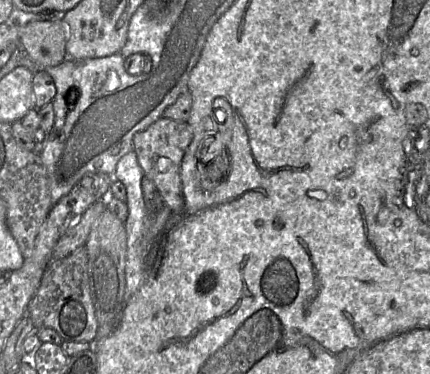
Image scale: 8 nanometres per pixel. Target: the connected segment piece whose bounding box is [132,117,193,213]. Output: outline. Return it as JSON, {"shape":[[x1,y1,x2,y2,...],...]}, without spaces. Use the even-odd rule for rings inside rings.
{"shape":[[164,117,133,136,133,150,144,176,153,181,172,213,180,213,184,207,180,166,192,137,192,129,186,122,177,122]]}

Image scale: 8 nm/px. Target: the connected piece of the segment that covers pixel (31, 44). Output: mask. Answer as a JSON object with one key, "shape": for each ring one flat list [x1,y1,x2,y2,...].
{"shape":[[59,18,28,23,20,31,20,41,38,68,55,67,66,59,67,28]]}

